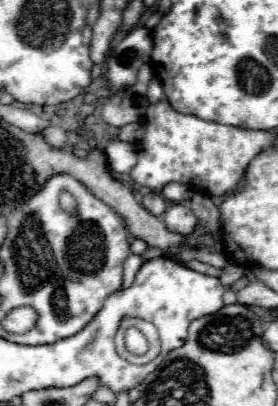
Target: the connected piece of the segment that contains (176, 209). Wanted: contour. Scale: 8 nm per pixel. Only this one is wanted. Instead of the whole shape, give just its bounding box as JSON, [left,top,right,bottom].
[164,203,196,237]

